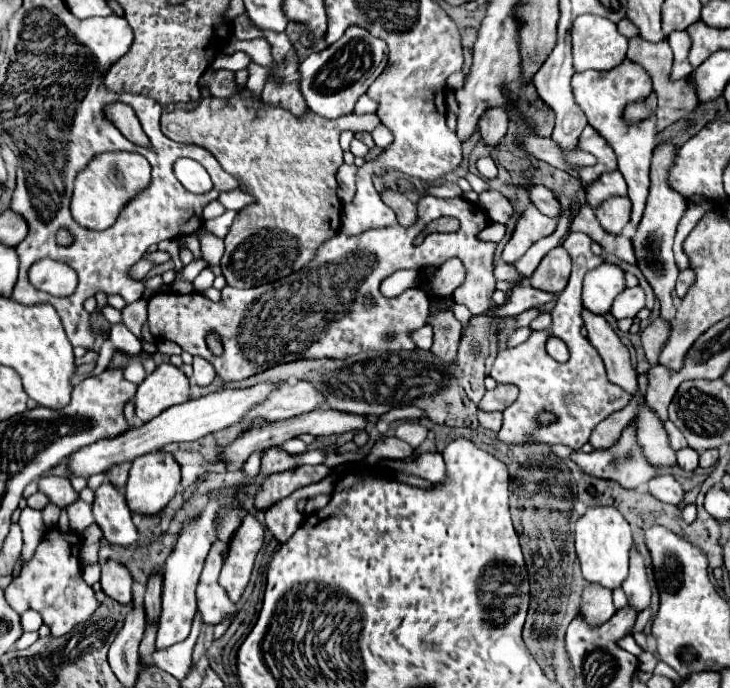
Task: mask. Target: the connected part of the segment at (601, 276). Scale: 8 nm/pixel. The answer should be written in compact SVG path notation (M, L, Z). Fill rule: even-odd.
M602 263L586 273L582 303L588 311L604 315L610 311L612 301L626 289L624 271L614 263Z

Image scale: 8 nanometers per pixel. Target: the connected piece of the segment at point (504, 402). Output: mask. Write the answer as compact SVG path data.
M498 385L494 391L486 391L486 395L482 397L478 409L480 411L504 411L508 405L514 403L516 395L518 395L516 387Z

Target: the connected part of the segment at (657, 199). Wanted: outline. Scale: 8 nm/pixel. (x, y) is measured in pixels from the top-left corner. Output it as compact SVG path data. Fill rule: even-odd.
M670 143L658 145L654 149L652 167L650 167L650 181L652 181L650 195L648 195L644 217L642 217L642 221L638 225L638 231L636 231L634 239L632 239L636 257L638 257L638 267L644 273L644 277L648 279L648 283L652 285L656 297L660 299L660 305L662 305L660 315L664 319L672 319L674 311L676 311L676 307L672 303L672 297L670 297L670 293L672 293L672 289L676 285L676 277L678 277L678 269L676 269L674 255L672 255L672 243L674 243L674 235L676 235L676 225L678 225L680 217L684 215L684 211L688 209L688 199L678 195L678 193L674 193L666 183L666 167L674 159L674 153L676 153L676 149Z

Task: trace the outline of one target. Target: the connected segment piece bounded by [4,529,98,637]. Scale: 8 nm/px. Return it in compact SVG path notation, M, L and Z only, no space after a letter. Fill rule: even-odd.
M50 529L36 547L34 557L22 565L20 575L4 590L5 599L10 603L10 607L18 613L24 613L28 609L38 611L54 637L62 637L76 623L88 621L90 615L96 611L98 601L94 597L92 587L88 587L82 579L78 555L80 537L74 531L62 533L58 529Z

